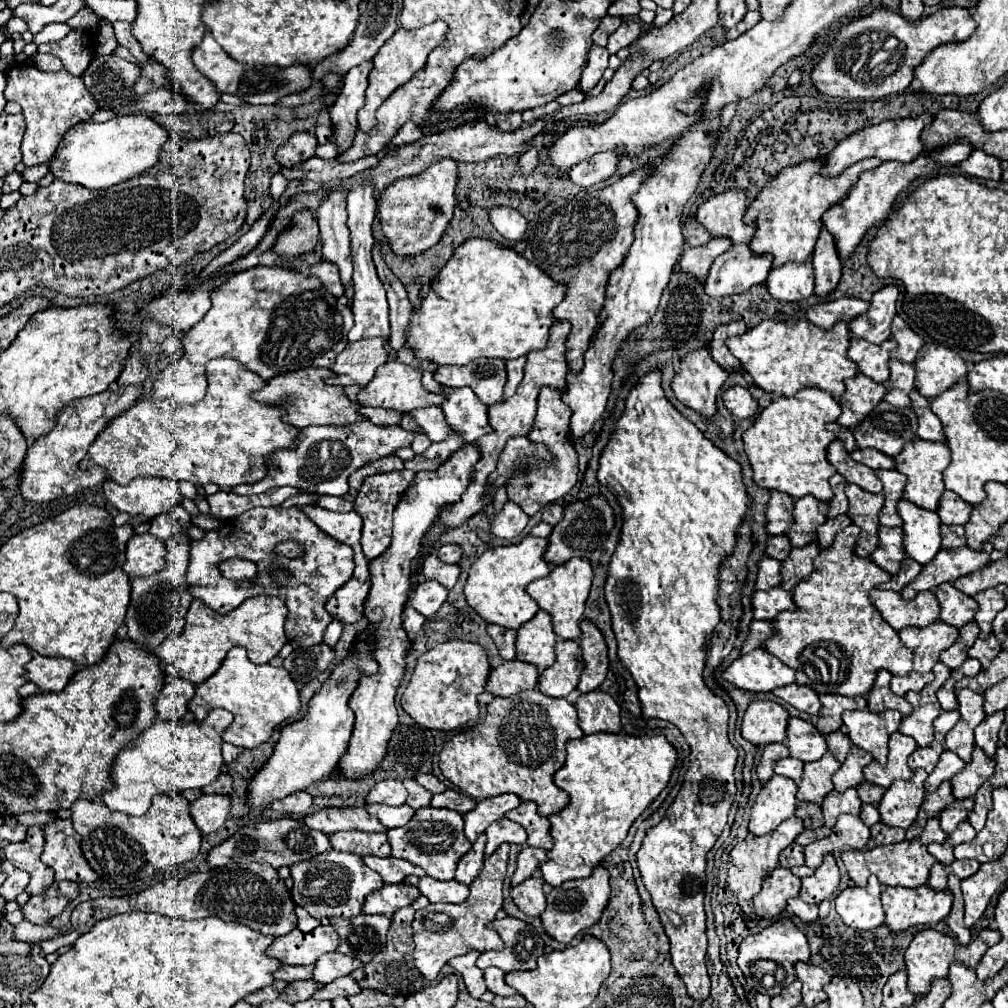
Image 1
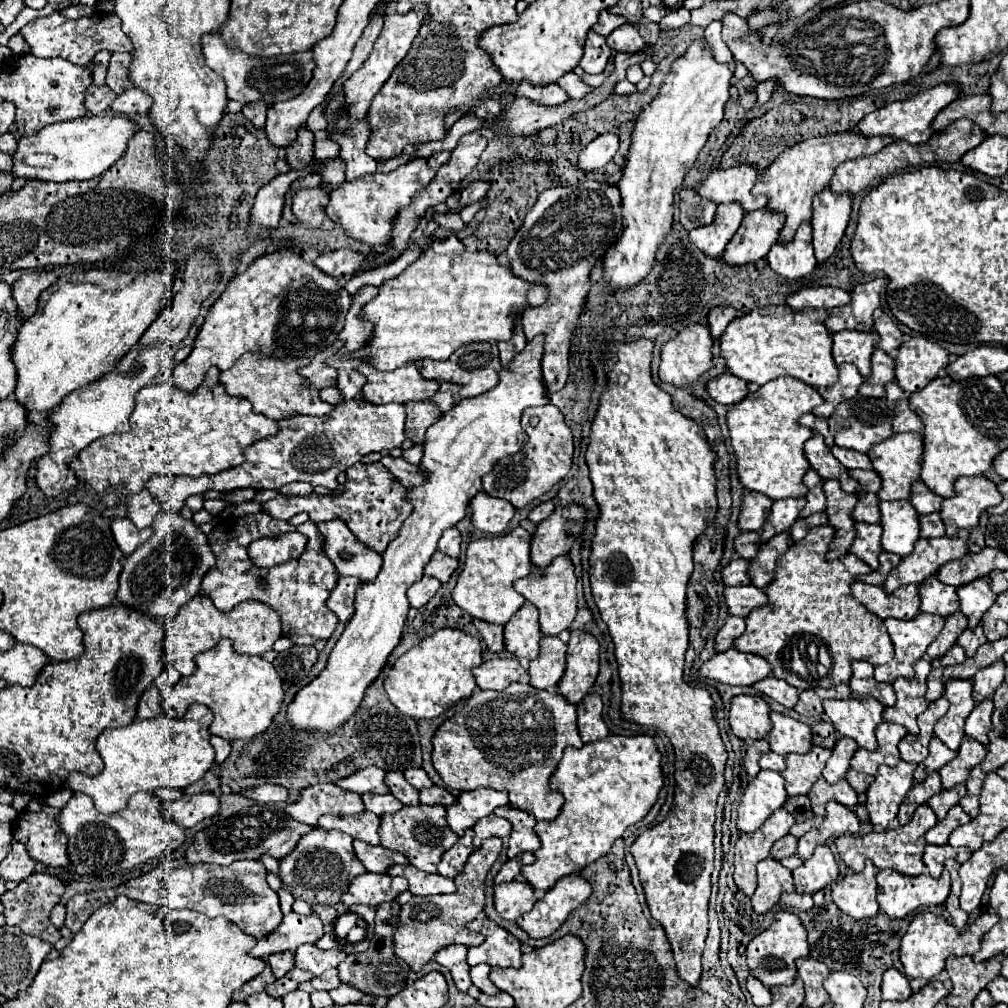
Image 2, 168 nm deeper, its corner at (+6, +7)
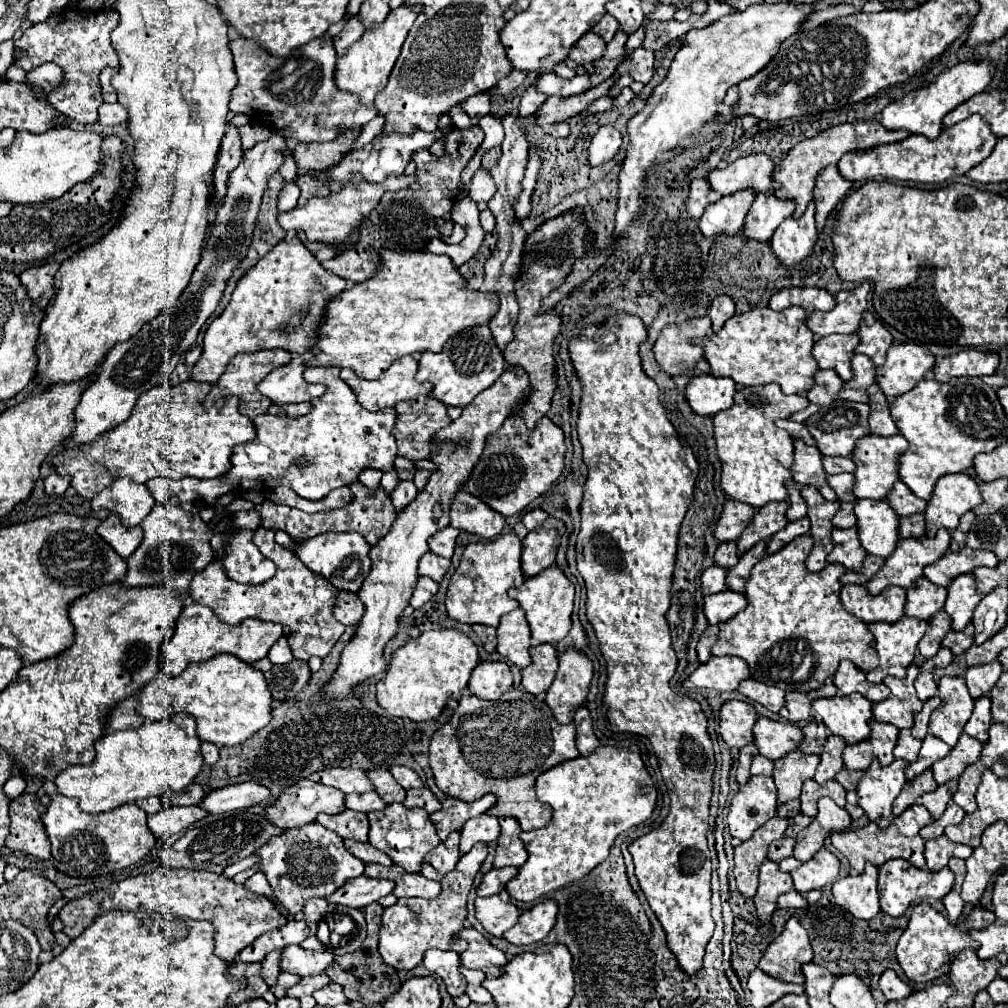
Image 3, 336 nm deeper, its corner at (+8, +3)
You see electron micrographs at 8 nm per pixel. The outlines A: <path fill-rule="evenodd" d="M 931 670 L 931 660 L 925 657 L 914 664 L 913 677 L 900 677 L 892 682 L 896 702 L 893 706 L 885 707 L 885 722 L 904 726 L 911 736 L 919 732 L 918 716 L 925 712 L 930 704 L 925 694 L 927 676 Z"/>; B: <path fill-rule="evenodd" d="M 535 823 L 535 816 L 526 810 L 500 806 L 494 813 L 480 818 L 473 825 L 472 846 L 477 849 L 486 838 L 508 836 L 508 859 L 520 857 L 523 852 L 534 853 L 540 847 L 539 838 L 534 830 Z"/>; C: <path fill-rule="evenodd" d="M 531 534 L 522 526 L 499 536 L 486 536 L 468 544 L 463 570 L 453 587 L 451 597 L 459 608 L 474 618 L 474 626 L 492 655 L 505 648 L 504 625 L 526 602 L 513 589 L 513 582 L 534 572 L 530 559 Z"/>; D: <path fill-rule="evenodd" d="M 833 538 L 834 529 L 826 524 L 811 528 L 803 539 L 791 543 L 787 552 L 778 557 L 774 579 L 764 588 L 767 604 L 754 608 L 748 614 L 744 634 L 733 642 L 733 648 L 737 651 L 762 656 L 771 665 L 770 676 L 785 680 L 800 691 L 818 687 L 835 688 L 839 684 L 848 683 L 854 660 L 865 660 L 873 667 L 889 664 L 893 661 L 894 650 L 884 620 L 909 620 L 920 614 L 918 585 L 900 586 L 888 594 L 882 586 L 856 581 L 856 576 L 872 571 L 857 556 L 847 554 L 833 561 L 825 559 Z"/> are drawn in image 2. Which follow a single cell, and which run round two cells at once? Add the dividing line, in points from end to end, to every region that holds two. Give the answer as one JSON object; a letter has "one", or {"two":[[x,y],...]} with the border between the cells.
{"A":"one","B":{"two":[[493,813],[504,817],[510,824],[511,829],[508,836]]},"C":{"two":[[474,619],[478,618],[503,625]]},"D":{"two":[[855,580],[850,585],[852,595],[883,621]]}}

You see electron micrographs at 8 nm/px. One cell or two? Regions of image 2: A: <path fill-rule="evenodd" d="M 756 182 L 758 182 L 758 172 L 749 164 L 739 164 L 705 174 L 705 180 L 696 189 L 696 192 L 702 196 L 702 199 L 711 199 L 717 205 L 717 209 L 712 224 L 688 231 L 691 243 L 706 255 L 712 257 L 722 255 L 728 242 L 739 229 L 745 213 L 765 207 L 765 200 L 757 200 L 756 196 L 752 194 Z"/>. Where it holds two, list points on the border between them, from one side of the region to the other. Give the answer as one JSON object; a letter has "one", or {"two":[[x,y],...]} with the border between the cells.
{"A":{"two":[[717,205],[720,202],[739,202],[742,209],[746,212]]}}

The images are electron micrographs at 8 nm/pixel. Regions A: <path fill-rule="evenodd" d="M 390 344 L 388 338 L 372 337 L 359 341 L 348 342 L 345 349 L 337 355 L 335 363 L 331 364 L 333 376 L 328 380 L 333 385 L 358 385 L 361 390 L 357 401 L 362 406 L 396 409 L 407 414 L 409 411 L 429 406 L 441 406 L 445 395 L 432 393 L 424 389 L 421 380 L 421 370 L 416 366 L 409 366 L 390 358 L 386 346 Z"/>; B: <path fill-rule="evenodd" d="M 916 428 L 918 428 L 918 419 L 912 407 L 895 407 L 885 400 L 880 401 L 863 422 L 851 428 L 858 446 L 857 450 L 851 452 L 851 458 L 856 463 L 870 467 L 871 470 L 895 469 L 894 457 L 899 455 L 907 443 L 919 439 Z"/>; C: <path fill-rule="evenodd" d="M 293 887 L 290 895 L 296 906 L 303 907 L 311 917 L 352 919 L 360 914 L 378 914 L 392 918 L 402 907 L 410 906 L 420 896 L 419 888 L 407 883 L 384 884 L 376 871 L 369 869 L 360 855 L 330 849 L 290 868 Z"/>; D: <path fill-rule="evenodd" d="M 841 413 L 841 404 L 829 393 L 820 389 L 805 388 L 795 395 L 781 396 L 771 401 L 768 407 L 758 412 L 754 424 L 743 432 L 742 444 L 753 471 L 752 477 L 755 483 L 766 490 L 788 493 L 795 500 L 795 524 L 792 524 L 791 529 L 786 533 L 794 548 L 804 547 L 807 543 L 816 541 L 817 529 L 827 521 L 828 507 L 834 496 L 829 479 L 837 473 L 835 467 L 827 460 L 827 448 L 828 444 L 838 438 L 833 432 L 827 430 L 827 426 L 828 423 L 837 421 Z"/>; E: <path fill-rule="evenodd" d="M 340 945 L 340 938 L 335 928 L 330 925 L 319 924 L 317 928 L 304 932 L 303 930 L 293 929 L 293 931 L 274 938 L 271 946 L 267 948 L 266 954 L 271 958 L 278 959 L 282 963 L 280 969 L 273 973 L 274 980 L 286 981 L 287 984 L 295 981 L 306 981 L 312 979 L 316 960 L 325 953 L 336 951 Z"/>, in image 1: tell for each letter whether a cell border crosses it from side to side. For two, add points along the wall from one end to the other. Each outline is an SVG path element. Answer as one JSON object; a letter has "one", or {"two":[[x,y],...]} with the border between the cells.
{"A":{"two":[[393,359],[384,363],[374,373],[371,380],[361,389]]},"B":{"two":[[858,448],[869,447],[878,449],[893,458]]},"C":{"two":[[383,883],[364,899],[361,907],[362,913]]},"D":{"two":[[795,500],[810,493],[816,498],[829,502]]},"E":{"two":[[282,965],[298,965],[313,966]]}}

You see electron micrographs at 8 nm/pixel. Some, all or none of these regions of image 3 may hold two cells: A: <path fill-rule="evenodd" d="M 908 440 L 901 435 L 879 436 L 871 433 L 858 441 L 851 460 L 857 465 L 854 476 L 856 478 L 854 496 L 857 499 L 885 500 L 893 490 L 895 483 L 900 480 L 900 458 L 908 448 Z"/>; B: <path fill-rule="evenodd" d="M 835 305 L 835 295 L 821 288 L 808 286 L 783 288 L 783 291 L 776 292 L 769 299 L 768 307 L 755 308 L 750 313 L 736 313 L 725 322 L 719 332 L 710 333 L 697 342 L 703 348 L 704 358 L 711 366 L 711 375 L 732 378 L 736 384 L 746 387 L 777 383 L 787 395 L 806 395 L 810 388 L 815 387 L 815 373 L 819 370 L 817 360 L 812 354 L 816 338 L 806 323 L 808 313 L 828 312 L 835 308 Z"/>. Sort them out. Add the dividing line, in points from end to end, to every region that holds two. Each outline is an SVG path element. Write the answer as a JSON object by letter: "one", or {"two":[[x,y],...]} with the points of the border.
{"A":"one","B":{"two":[[768,307],[782,310],[795,304],[808,312]]}}

